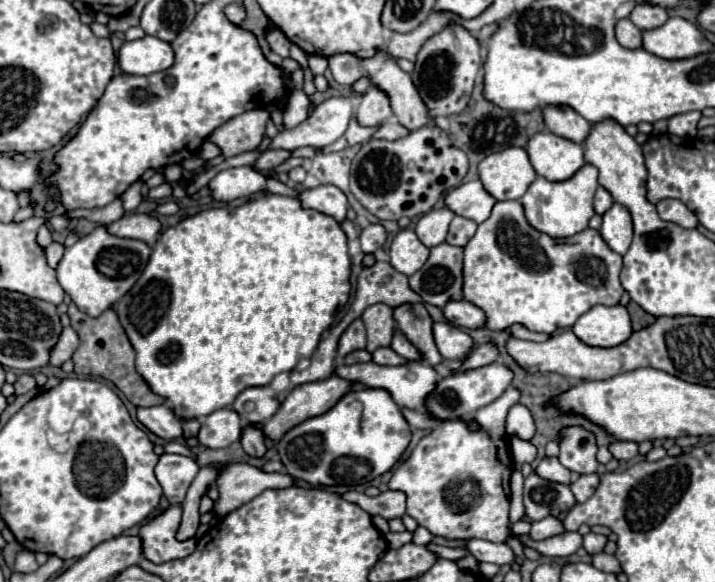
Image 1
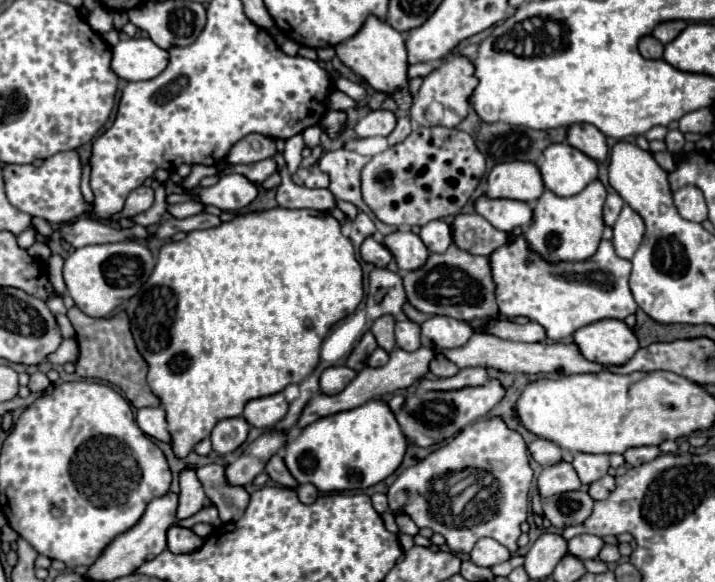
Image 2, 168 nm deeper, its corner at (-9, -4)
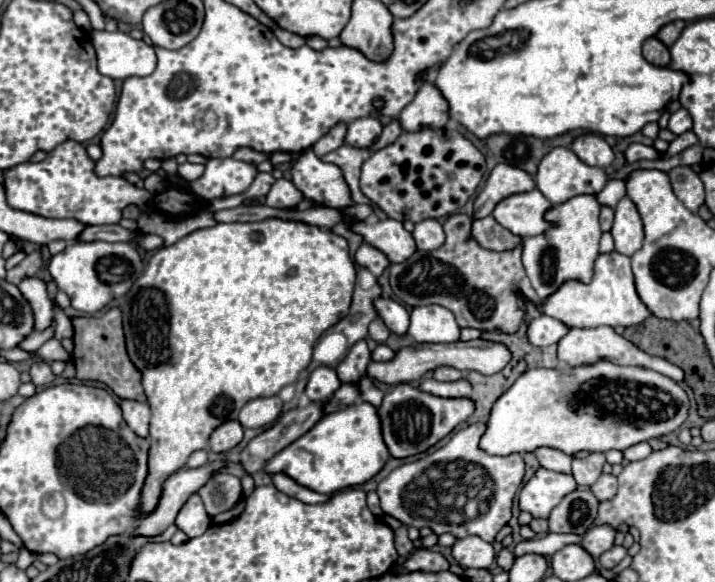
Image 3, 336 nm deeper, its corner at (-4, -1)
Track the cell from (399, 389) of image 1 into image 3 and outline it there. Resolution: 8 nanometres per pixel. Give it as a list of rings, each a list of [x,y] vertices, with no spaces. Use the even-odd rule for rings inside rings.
[[[318,367],[312,371],[308,385],[306,385],[306,395],[310,401],[324,401],[330,399],[340,387],[340,379],[332,367]]]

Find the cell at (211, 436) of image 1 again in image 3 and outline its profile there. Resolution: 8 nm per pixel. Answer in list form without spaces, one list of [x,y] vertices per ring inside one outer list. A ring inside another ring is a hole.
[[[226,421],[210,435],[210,449],[214,453],[228,453],[242,441],[242,425],[238,421]]]

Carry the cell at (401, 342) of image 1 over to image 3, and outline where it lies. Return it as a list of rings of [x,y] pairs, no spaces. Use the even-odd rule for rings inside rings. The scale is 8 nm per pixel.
[[[378,297],[378,299],[374,299],[374,309],[376,309],[378,317],[382,317],[382,321],[388,325],[388,329],[392,333],[404,335],[408,331],[410,313],[398,301],[388,299],[388,297]]]

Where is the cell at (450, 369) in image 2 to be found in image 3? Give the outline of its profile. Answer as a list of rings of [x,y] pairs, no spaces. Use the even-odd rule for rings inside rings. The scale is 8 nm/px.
[[[438,367],[438,369],[434,369],[432,375],[434,375],[436,381],[458,381],[458,379],[464,377],[462,371],[452,369],[452,367]]]

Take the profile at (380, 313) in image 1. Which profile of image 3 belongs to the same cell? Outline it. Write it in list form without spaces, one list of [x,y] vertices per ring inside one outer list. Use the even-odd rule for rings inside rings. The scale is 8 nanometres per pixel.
[[[376,317],[372,323],[370,323],[370,337],[376,341],[376,343],[386,343],[386,339],[390,337],[390,329],[384,325],[384,321],[380,317]]]

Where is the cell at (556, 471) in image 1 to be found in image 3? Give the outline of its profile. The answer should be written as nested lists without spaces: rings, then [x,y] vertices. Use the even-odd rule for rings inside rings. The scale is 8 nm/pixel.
[[[538,469],[534,477],[522,487],[518,495],[518,507],[520,511],[528,511],[532,517],[548,519],[550,511],[566,493],[572,493],[576,489],[576,481],[572,475],[556,473],[550,469]]]

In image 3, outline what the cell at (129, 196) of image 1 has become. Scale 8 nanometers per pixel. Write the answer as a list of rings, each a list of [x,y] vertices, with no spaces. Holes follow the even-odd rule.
[[[64,141],[54,147],[44,161],[22,163],[8,171],[6,175],[6,199],[8,205],[26,213],[34,213],[50,219],[76,219],[82,225],[104,225],[118,223],[122,209],[126,205],[138,205],[148,209],[152,195],[146,189],[136,189],[122,177],[98,177],[94,173],[94,161],[88,157],[84,145],[76,141]]]

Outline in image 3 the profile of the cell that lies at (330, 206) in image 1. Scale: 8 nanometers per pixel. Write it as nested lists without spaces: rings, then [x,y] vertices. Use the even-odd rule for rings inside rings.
[[[278,179],[272,185],[270,193],[266,195],[266,205],[270,205],[270,207],[286,207],[286,209],[290,209],[300,201],[302,201],[302,193],[288,179]]]

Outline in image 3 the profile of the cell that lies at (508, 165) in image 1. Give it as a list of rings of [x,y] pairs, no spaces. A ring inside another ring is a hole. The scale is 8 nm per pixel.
[[[500,163],[492,169],[486,185],[482,187],[482,191],[478,193],[478,197],[474,199],[474,219],[482,219],[492,215],[494,207],[516,193],[524,193],[524,191],[532,191],[536,187],[534,177],[528,175],[526,171]]]

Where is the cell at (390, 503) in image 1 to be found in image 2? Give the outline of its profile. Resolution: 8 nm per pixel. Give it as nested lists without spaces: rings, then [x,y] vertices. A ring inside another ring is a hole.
[[[399,514],[397,516],[397,526],[399,526],[399,532],[405,532],[405,534],[417,534],[419,528],[415,526],[415,522],[407,516],[407,514]]]

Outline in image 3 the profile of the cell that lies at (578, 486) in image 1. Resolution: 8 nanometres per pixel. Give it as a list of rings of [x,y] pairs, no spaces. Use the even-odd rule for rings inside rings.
[[[600,475],[598,481],[590,487],[590,491],[596,495],[598,501],[612,499],[614,493],[616,493],[616,489],[618,489],[618,481],[616,481],[614,475]]]

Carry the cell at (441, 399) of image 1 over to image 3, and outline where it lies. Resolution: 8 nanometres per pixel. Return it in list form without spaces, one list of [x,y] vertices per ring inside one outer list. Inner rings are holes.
[[[408,383],[396,385],[378,407],[378,417],[382,425],[382,439],[394,459],[406,459],[434,447],[442,437],[446,437],[458,423],[466,421],[474,411],[470,399],[442,399],[424,393]]]

